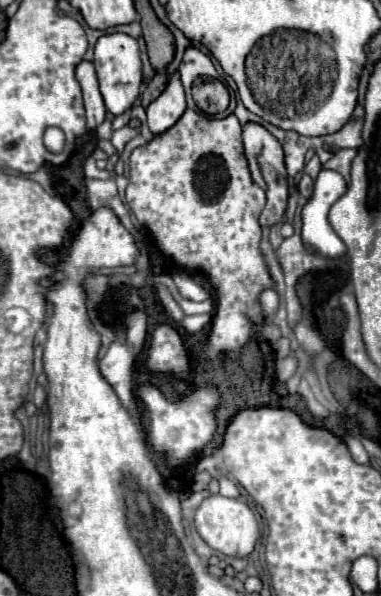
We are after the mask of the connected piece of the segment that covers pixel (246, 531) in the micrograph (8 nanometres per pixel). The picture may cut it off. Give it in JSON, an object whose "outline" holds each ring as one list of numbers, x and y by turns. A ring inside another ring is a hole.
{"outline":[[210,495,202,501,196,511,194,525,200,537,218,553,228,557,248,557,254,551,254,545,260,537,260,527,254,511,240,499,228,499,222,495]]}

